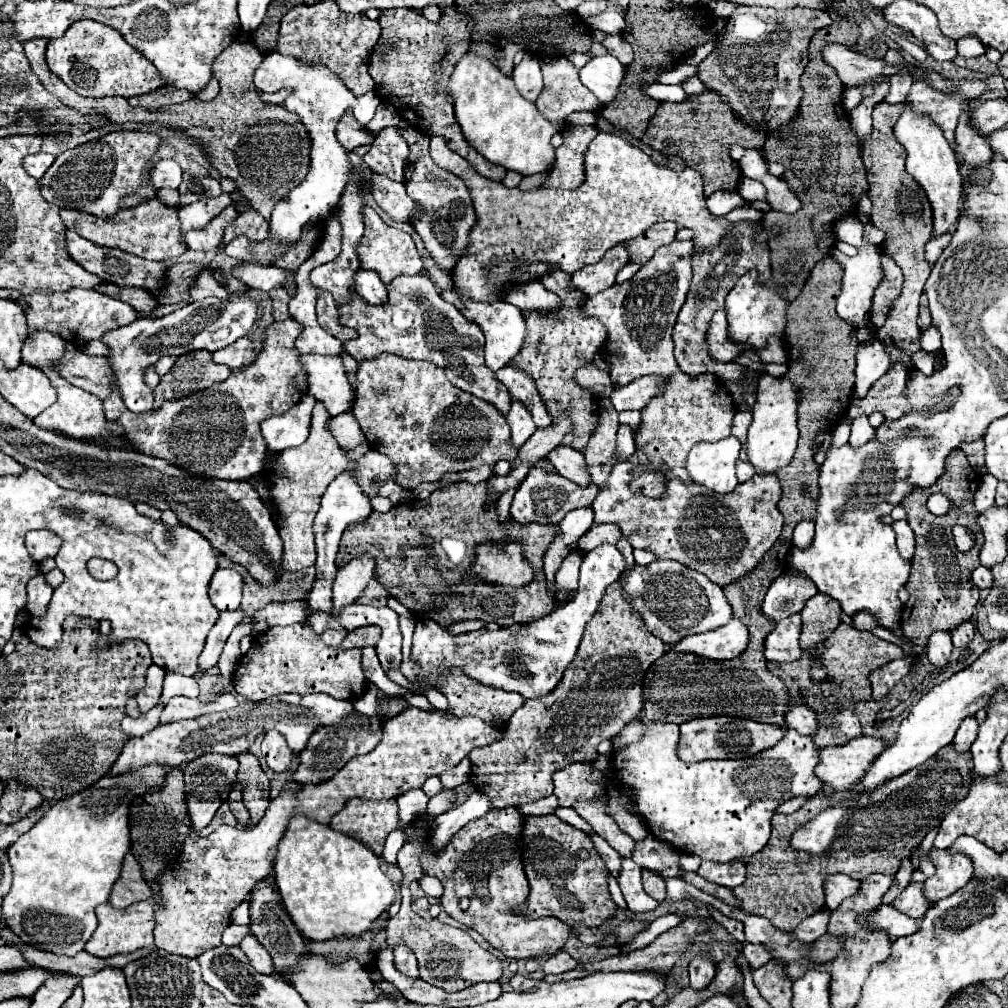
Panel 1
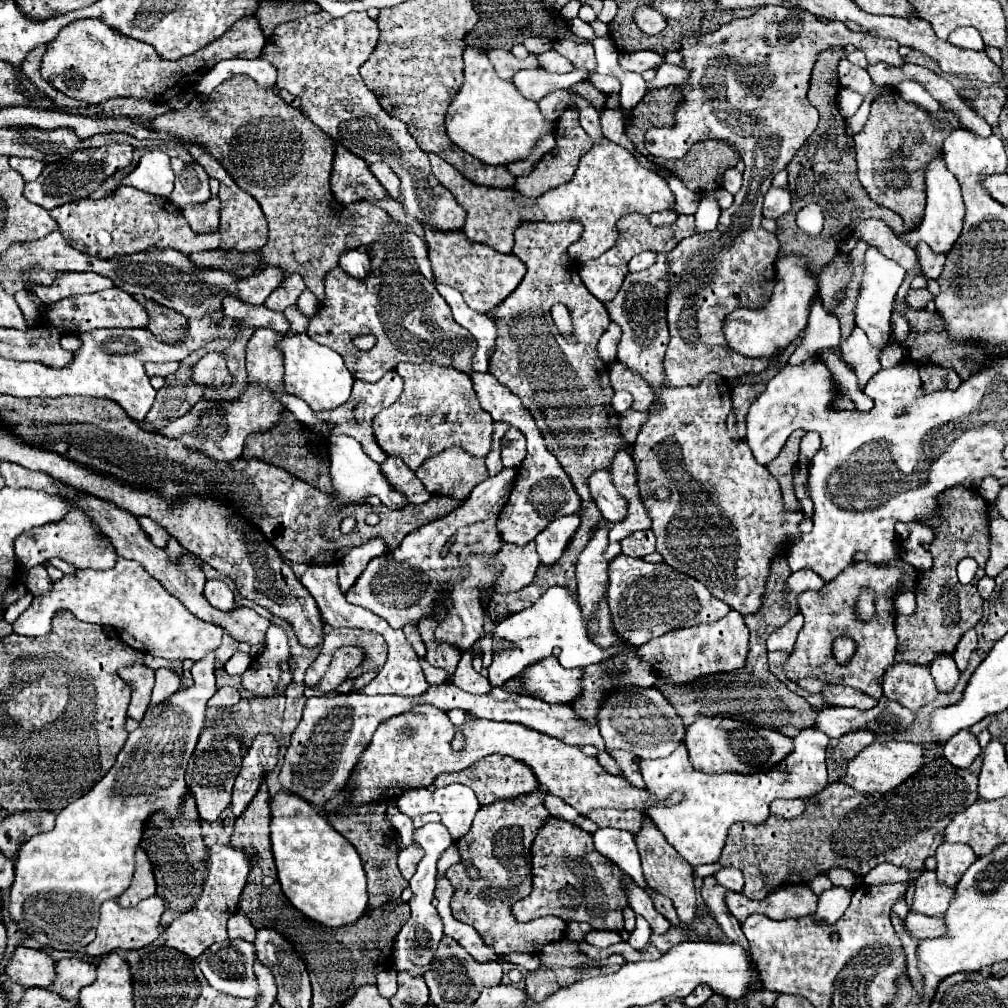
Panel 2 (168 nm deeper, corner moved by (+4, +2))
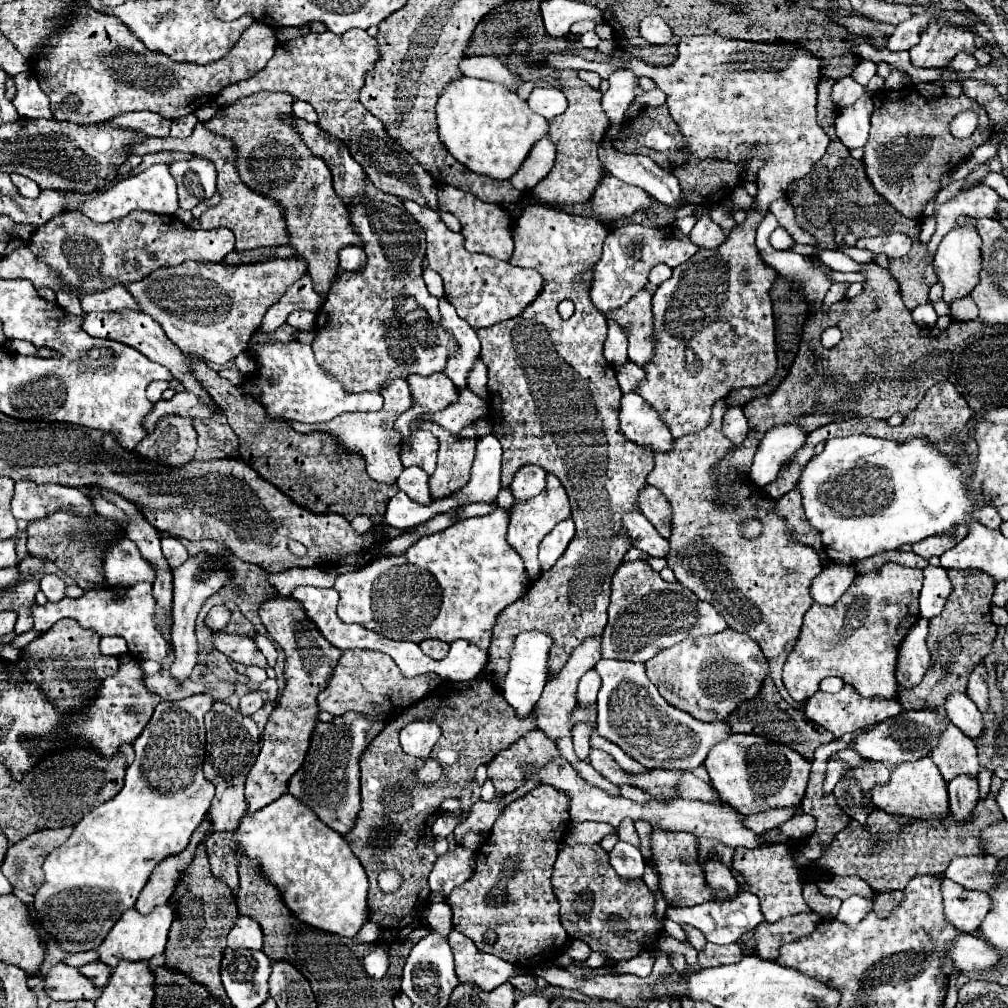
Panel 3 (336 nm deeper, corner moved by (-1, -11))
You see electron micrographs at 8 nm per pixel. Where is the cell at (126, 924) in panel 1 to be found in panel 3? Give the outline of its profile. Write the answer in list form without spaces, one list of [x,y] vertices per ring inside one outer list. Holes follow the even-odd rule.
[[[168,905],[156,907],[148,915],[140,915],[136,909],[124,911],[122,917],[112,927],[112,931],[106,935],[104,943],[98,947],[100,961],[114,969],[118,965],[118,961],[122,961],[122,959],[126,959],[126,961],[148,961],[154,955],[164,953],[170,923],[172,923],[172,909]]]

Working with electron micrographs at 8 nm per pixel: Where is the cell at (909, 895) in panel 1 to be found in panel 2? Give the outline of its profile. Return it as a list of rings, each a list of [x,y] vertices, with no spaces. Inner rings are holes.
[[[925,870],[915,882],[913,910],[925,916],[943,916],[955,896],[955,886],[949,888],[937,880],[933,870]]]

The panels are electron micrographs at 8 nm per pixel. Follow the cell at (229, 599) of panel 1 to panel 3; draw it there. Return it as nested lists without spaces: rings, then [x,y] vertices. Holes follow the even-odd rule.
[[[214,605],[206,617],[206,627],[212,631],[222,631],[230,623],[230,609],[226,605]]]

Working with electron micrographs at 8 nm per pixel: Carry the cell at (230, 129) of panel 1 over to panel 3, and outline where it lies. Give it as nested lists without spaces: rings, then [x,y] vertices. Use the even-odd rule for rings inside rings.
[[[258,91],[218,109],[212,121],[204,121],[204,127],[234,143],[238,153],[236,169],[242,183],[282,207],[290,237],[288,245],[294,247],[296,257],[308,261],[308,275],[314,281],[314,289],[326,297],[334,273],[338,273],[338,251],[346,245],[362,247],[362,237],[352,229],[348,207],[332,189],[332,173],[326,161],[310,153],[302,135],[294,129],[292,101],[290,93]]]

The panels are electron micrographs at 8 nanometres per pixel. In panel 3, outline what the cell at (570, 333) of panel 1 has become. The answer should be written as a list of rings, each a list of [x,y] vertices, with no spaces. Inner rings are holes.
[[[528,205],[512,233],[516,247],[510,263],[518,267],[522,265],[536,269],[544,279],[544,287],[518,317],[500,321],[494,327],[478,329],[478,339],[482,343],[480,359],[488,367],[488,409],[492,433],[498,437],[504,449],[502,485],[508,487],[514,473],[522,465],[540,465],[542,469],[554,473],[562,481],[570,497],[572,519],[576,523],[576,535],[570,541],[564,555],[556,561],[556,565],[544,571],[532,583],[530,593],[526,593],[526,597],[510,603],[498,615],[488,649],[488,673],[494,685],[502,685],[502,679],[508,671],[512,641],[520,631],[540,629],[554,637],[550,649],[550,675],[556,675],[562,669],[574,645],[578,645],[586,637],[600,635],[604,631],[608,621],[606,609],[610,597],[610,581],[624,553],[632,547],[624,533],[620,517],[630,509],[638,509],[638,491],[646,485],[646,477],[654,469],[652,453],[648,449],[642,449],[640,445],[634,445],[632,441],[626,441],[626,437],[622,437],[622,431],[618,431],[618,405],[622,399],[622,391],[618,387],[614,369],[602,355],[608,331],[606,317],[598,309],[594,309],[588,295],[592,267],[602,255],[602,243],[606,235],[608,229],[596,219],[570,215],[566,211],[552,207]],[[562,299],[570,299],[576,305],[576,311],[568,321],[560,319],[558,315],[558,303]]]

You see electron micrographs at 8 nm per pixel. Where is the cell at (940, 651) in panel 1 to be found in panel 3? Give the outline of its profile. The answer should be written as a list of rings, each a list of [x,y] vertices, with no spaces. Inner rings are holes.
[[[952,693],[944,701],[944,711],[950,721],[968,737],[976,739],[982,733],[982,713],[966,693]]]

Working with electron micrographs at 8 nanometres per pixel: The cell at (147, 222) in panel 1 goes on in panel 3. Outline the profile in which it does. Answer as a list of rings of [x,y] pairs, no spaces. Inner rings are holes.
[[[68,211],[38,227],[30,239],[30,249],[68,285],[84,287],[92,293],[120,283],[140,281],[158,267],[174,267],[188,259],[198,263],[220,263],[234,249],[234,235],[226,227],[212,231],[190,229],[176,215],[158,215],[150,211],[134,211],[112,223],[96,223],[84,213]]]

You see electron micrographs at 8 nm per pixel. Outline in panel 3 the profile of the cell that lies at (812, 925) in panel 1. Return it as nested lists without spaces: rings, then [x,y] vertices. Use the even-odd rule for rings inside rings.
[[[854,895],[854,897],[846,899],[846,901],[842,901],[842,907],[840,907],[836,919],[842,921],[844,925],[858,925],[866,917],[866,913],[872,911],[872,901],[874,899]]]

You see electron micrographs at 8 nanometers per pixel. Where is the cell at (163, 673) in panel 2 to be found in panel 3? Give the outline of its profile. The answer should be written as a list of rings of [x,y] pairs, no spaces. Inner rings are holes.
[[[200,553],[196,557],[190,557],[186,563],[182,563],[180,567],[172,569],[172,577],[174,577],[174,599],[172,599],[172,615],[174,615],[174,625],[172,625],[172,651],[176,655],[174,663],[170,665],[170,675],[176,681],[186,681],[192,673],[192,667],[198,663],[198,643],[196,643],[196,635],[194,635],[194,621],[196,615],[202,607],[202,603],[206,601],[206,597],[210,597],[212,593],[216,593],[220,587],[224,587],[230,579],[228,571],[226,571],[226,563],[218,561],[218,559],[210,559],[206,553]]]

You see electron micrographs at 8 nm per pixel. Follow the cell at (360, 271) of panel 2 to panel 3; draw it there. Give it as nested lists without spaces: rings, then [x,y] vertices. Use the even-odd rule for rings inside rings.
[[[350,245],[340,251],[340,267],[344,271],[358,271],[358,269],[364,269],[364,265],[366,265],[366,255],[362,247]]]

